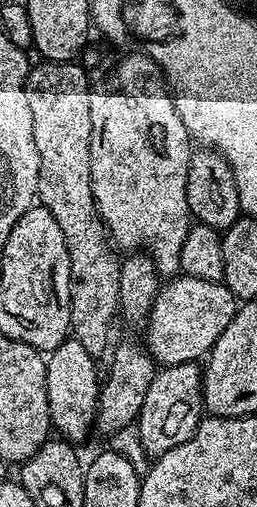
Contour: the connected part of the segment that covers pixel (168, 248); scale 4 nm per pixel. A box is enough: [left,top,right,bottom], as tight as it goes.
[88,53,194,276]

